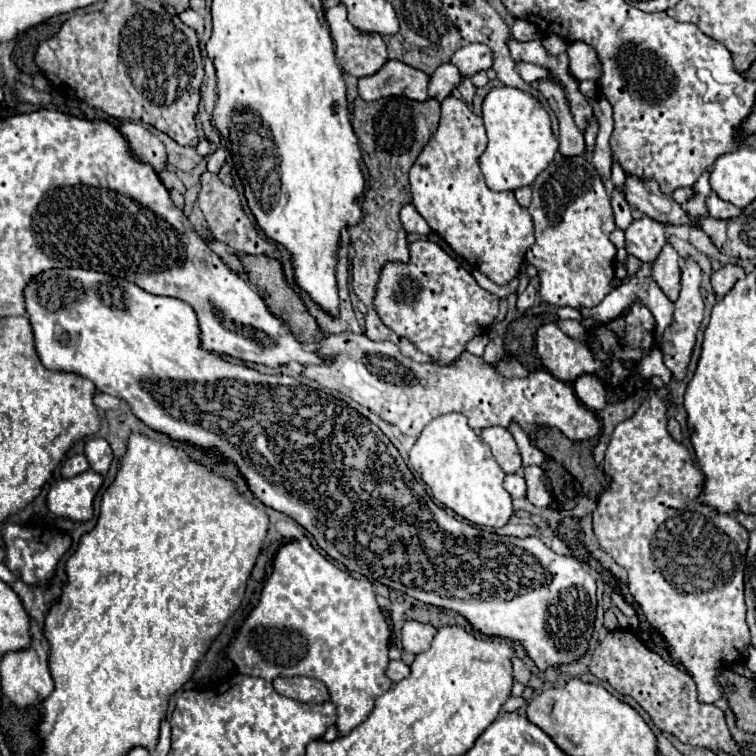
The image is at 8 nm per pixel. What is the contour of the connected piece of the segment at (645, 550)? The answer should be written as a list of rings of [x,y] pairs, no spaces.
[[[650,384],[644,386],[644,392],[646,392],[646,398],[640,402],[634,416],[620,422],[612,432],[612,440],[608,444],[608,450],[606,450],[606,456],[604,456],[604,462],[602,462],[604,472],[612,478],[612,484],[598,498],[598,506],[594,510],[594,514],[592,514],[592,518],[594,518],[594,534],[596,534],[598,544],[602,546],[602,550],[606,554],[610,554],[622,568],[626,568],[630,594],[640,604],[640,608],[642,608],[646,620],[650,622],[650,626],[656,628],[668,640],[670,656],[674,660],[678,660],[680,664],[684,664],[686,670],[690,672],[690,676],[694,678],[694,682],[698,686],[698,702],[716,702],[722,696],[722,688],[716,684],[718,670],[724,664],[744,660],[746,658],[746,646],[750,644],[750,630],[748,630],[748,624],[746,624],[746,604],[744,604],[744,556],[746,556],[746,550],[748,550],[748,532],[746,532],[746,528],[742,528],[738,524],[738,520],[732,514],[720,514],[716,508],[698,502],[698,496],[702,496],[702,492],[704,492],[706,476],[700,472],[698,466],[694,466],[692,456],[686,450],[686,446],[678,444],[668,434],[668,430],[666,430],[668,408],[666,408],[664,396],[658,394],[658,390],[654,386],[650,386]]]

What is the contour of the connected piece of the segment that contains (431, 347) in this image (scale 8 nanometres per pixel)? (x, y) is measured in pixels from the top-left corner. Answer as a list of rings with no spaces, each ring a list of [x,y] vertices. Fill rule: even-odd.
[[[416,240],[416,242],[410,244],[408,264],[390,262],[382,268],[374,308],[380,316],[380,320],[388,328],[392,328],[396,334],[406,336],[408,340],[412,340],[418,350],[430,354],[432,358],[440,360],[442,364],[448,364],[466,350],[466,344],[474,336],[488,332],[490,324],[498,316],[498,300],[500,300],[498,296],[480,288],[476,284],[474,276],[466,268],[462,268],[462,264],[456,262],[450,254],[446,254],[436,242]]]

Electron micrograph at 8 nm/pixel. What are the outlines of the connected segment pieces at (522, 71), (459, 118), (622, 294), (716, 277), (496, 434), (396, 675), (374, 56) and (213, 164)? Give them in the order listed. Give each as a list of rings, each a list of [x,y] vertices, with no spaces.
[[[516,62],[516,66],[518,66],[518,74],[520,74],[520,78],[522,78],[524,82],[536,82],[536,80],[540,80],[540,78],[550,78],[550,80],[554,80],[554,82],[561,86],[558,78],[556,78],[552,72],[544,70],[544,68],[527,62]]]
[[[454,96],[446,98],[442,102],[440,128],[436,130],[436,134],[430,138],[430,142],[424,146],[418,160],[410,168],[412,204],[430,224],[430,228],[436,234],[440,234],[458,256],[462,256],[476,270],[484,272],[492,282],[504,286],[512,278],[518,276],[526,250],[534,244],[534,224],[532,224],[532,216],[528,214],[528,210],[516,202],[512,190],[494,192],[486,186],[484,174],[478,162],[486,146],[488,146],[488,136],[486,136],[482,118],[476,116],[462,100]]]
[[[642,264],[640,270],[626,282],[616,286],[600,306],[592,310],[582,310],[582,316],[596,318],[600,322],[612,322],[618,316],[626,314],[634,304],[646,306],[654,320],[656,320],[656,338],[660,342],[662,332],[672,322],[674,304],[664,296],[664,292],[658,288],[658,284],[652,280],[652,266]]]
[[[728,264],[728,266],[720,268],[720,270],[716,270],[716,272],[710,276],[710,278],[712,278],[712,288],[714,288],[716,296],[718,296],[718,298],[724,298],[724,296],[732,290],[732,286],[734,286],[740,278],[744,278],[744,276],[746,276],[744,268],[742,268],[742,266],[736,266],[736,264]]]
[[[486,428],[482,430],[482,440],[490,446],[492,456],[506,474],[514,474],[518,468],[522,468],[518,446],[508,428]]]
[[[396,660],[396,662],[390,662],[390,664],[388,664],[388,678],[390,678],[392,682],[404,680],[404,678],[408,676],[408,672],[410,672],[410,666],[404,664],[402,660]]]
[[[344,4],[326,10],[330,32],[336,44],[336,60],[344,72],[362,78],[376,74],[386,62],[388,52],[380,34],[366,34],[350,24]]]
[[[218,149],[214,153],[211,153],[210,156],[208,156],[207,170],[214,172],[214,174],[218,174],[220,166],[226,162],[228,155],[229,153],[225,149]]]

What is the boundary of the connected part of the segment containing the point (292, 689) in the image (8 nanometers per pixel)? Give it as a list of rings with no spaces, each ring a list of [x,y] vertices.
[[[276,678],[274,688],[278,694],[304,704],[324,704],[328,702],[328,690],[322,682],[312,678]]]

